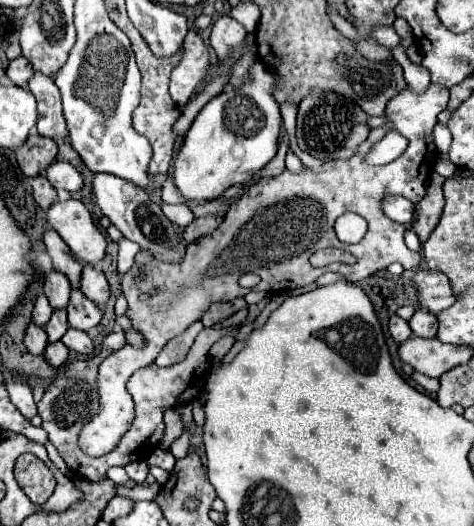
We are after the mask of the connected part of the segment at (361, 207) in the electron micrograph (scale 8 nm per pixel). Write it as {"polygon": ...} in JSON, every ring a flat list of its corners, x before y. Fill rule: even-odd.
{"polygon":[[430,84,430,88,422,94,414,94,408,88,402,90,396,98,392,98,386,106,386,118,388,124,384,128,374,128,370,130,370,136,366,142,360,144,358,152,350,158,350,160,328,160,324,164,324,170,320,174,312,174,310,170,304,168,304,172,300,174,292,174,288,170,284,170,280,176,276,178,260,178,258,184,250,186,236,202,230,204,222,224,208,236,198,238,196,242,188,244,186,248,186,258,182,264,174,266,174,264,164,264,158,260,152,260,150,264,134,264,124,276,122,276,122,294,128,300,128,312,126,316,132,322,132,328,136,332,140,332,144,336,144,346,136,348,132,344,122,346,120,350,112,352,102,364,100,364,100,374,98,374,98,390,100,390,100,410,98,414,92,416,92,420,82,428,80,432,80,448,90,454,90,456,104,456,111,452,121,440,122,436,130,428,134,419,134,401,128,393,126,384,132,374,138,368,144,368,148,364,154,362,154,358,160,354,160,350,166,346,166,342,178,334,182,334,192,322,200,320,202,314,208,310,208,306,212,302,230,302,238,296,246,296,248,290,238,286,238,278,246,272,254,272,258,274,262,280,254,290,266,290,266,292,282,292,282,290,292,290,292,288,300,288,300,286,308,286,312,284,316,278,320,278,326,272,338,272,342,274,346,280,350,282,358,282,382,268,388,268,392,262,400,262,404,266,404,270,416,270,420,266,420,254,410,252,404,244,404,226,396,224,392,220,388,220,388,216,382,210,382,198,388,195,400,195,414,204,426,196,426,184,428,184,428,172,434,168,435,156,438,155,434,140,432,140,432,128,436,124,436,116,446,108,448,104,448,90],[388,128,396,128,406,140,408,140,408,148,404,150,404,154,400,158,396,158,394,162,386,164,386,166,370,166,366,164,366,154,370,152,370,148,380,142,384,138,384,134,388,132],[344,212,358,212,366,222,368,222,368,232,366,236,358,242,358,244,344,244,346,252,352,252,358,262,354,266,348,264,330,264,326,268,312,268,308,258,320,250,320,248,342,248,340,240,334,234,334,220,344,214],[138,272,144,272,146,278,140,282,134,282,134,276]]}

